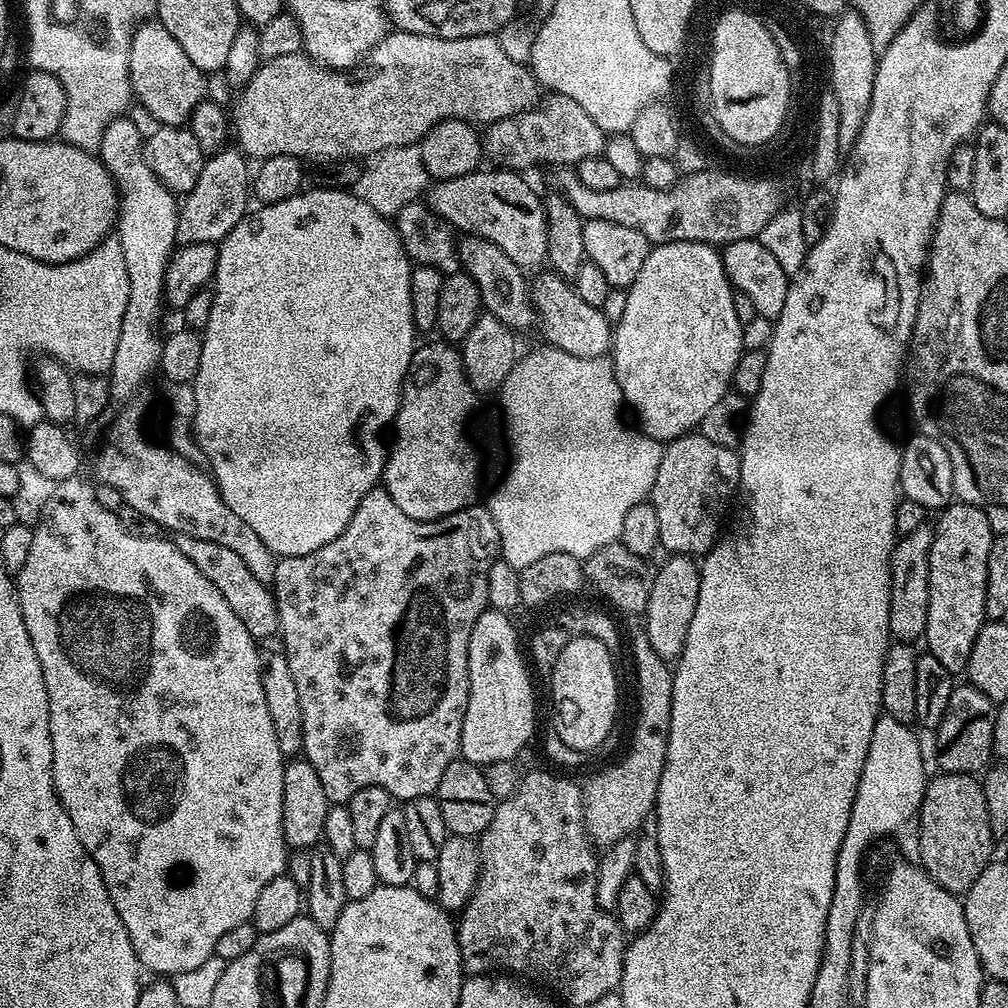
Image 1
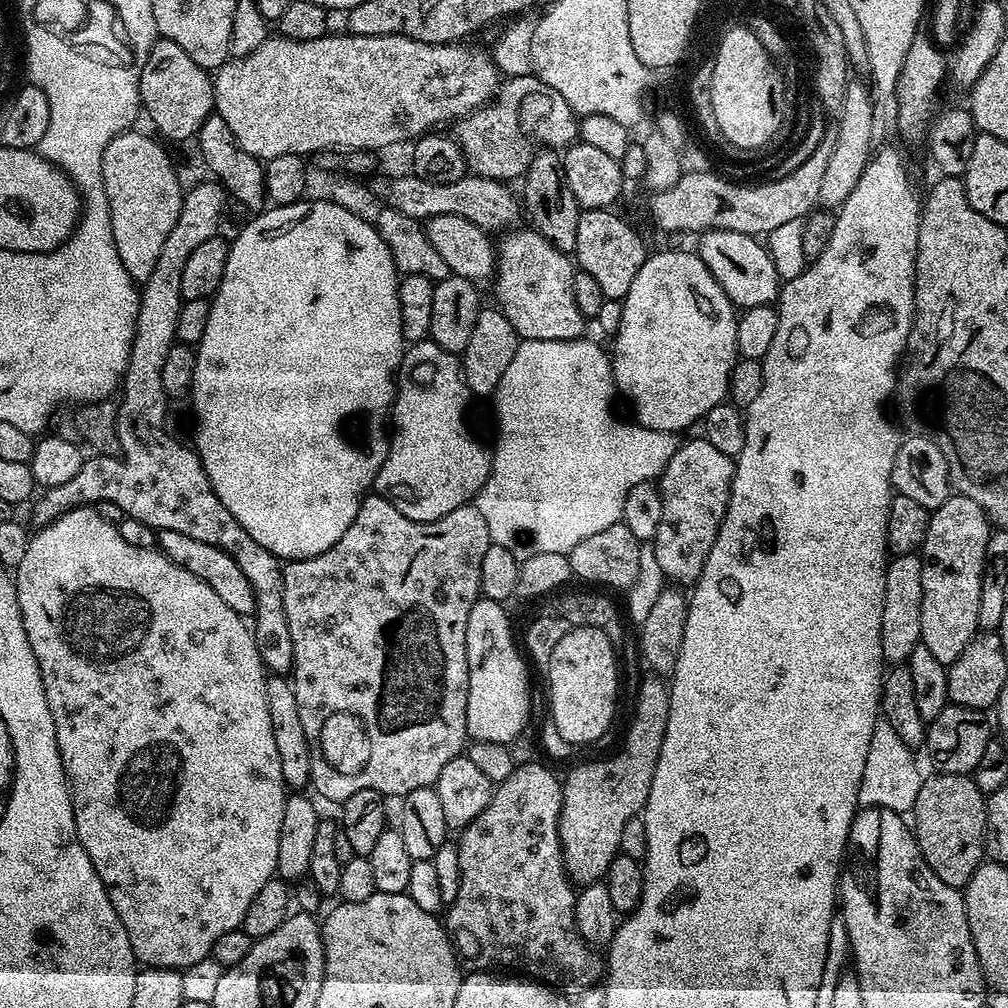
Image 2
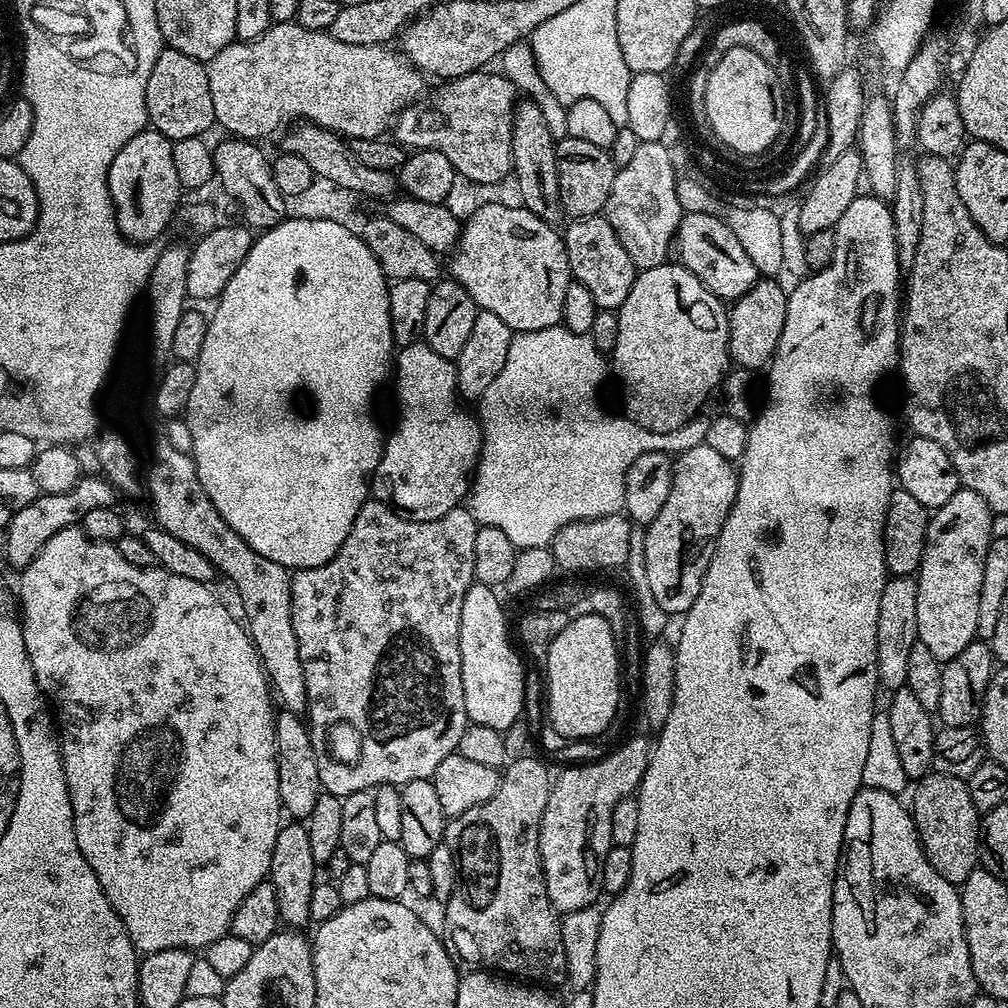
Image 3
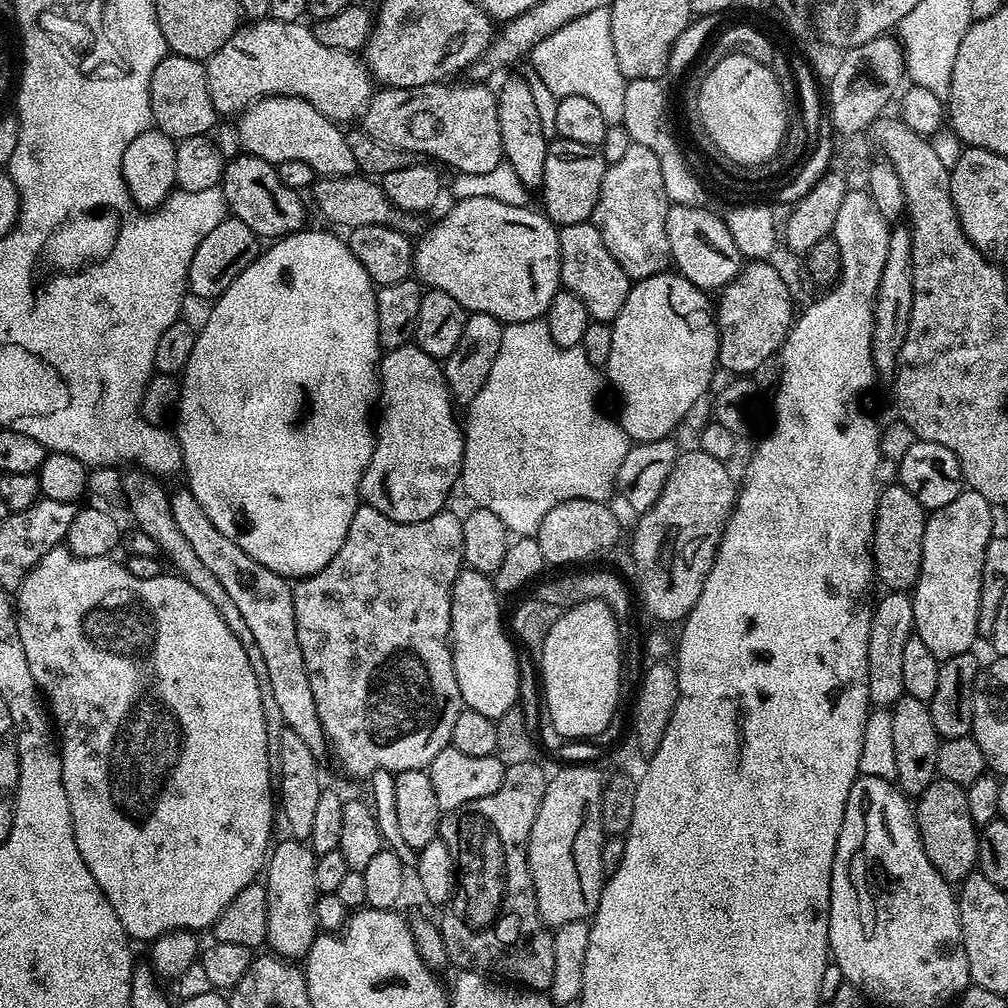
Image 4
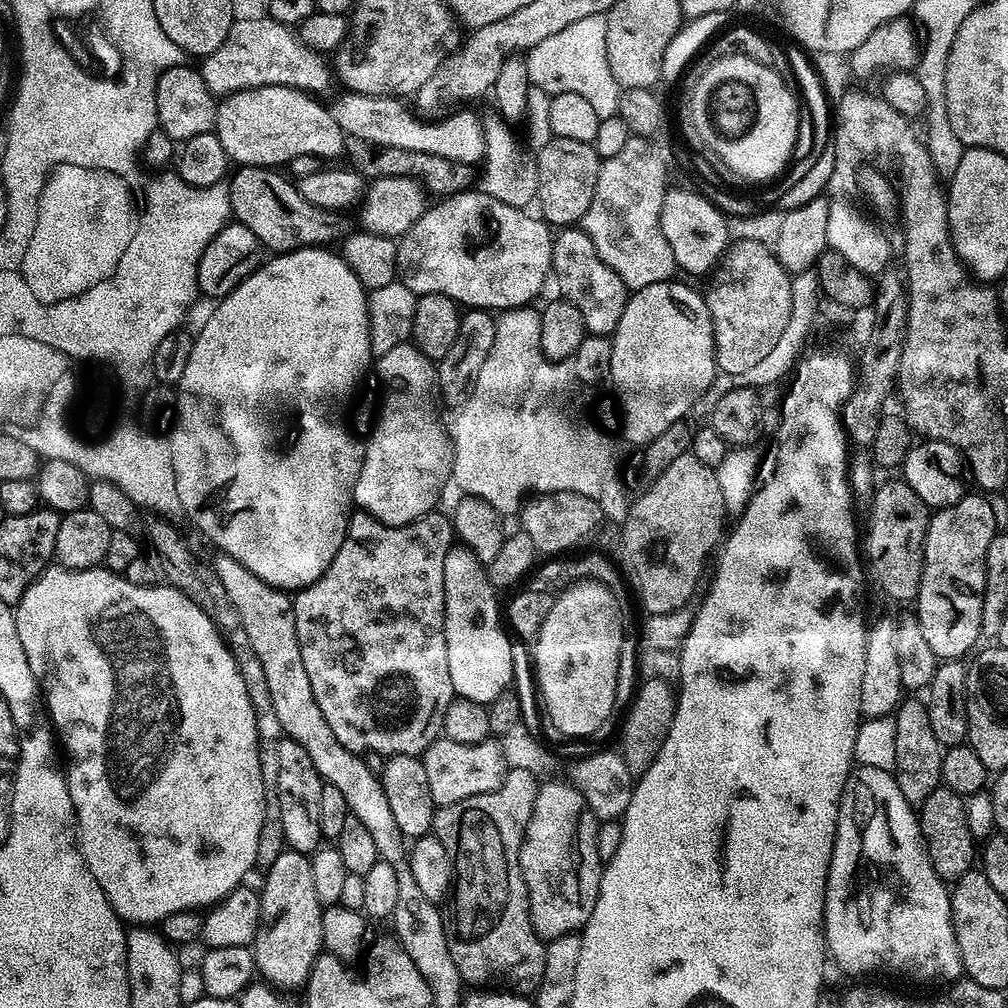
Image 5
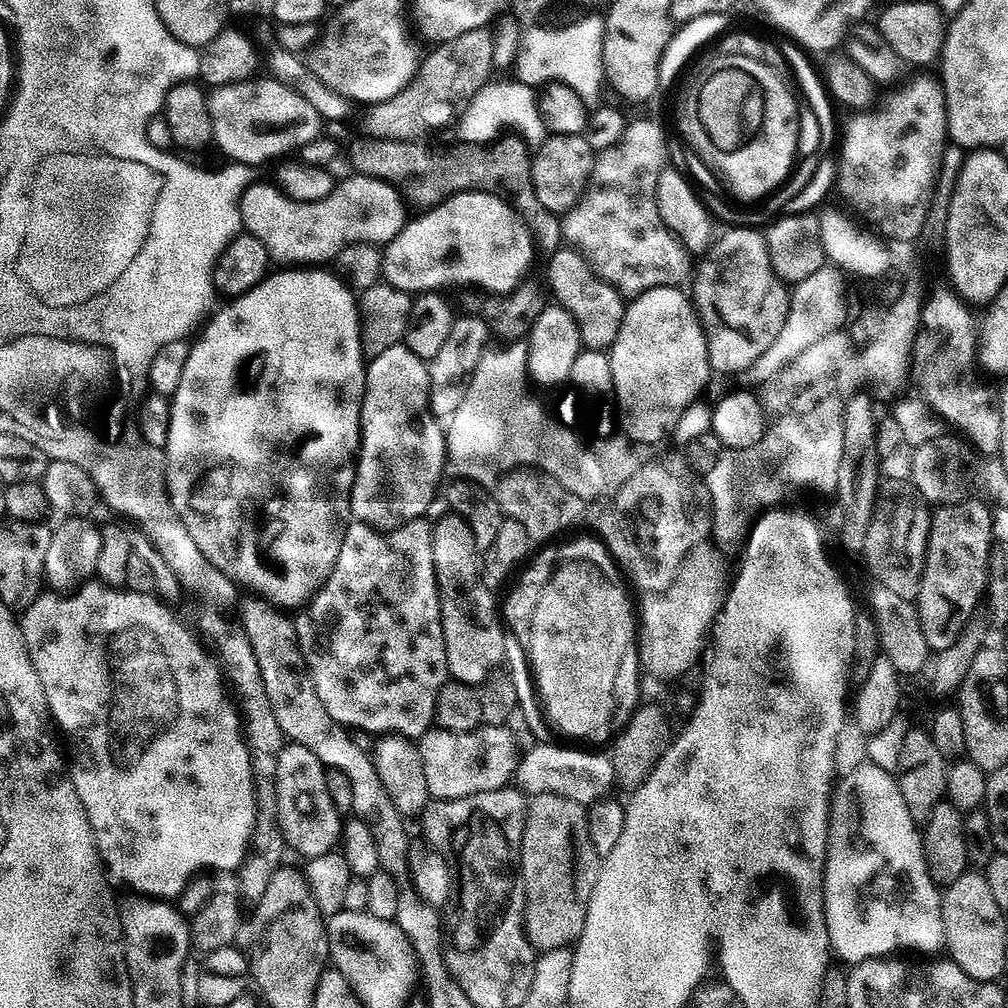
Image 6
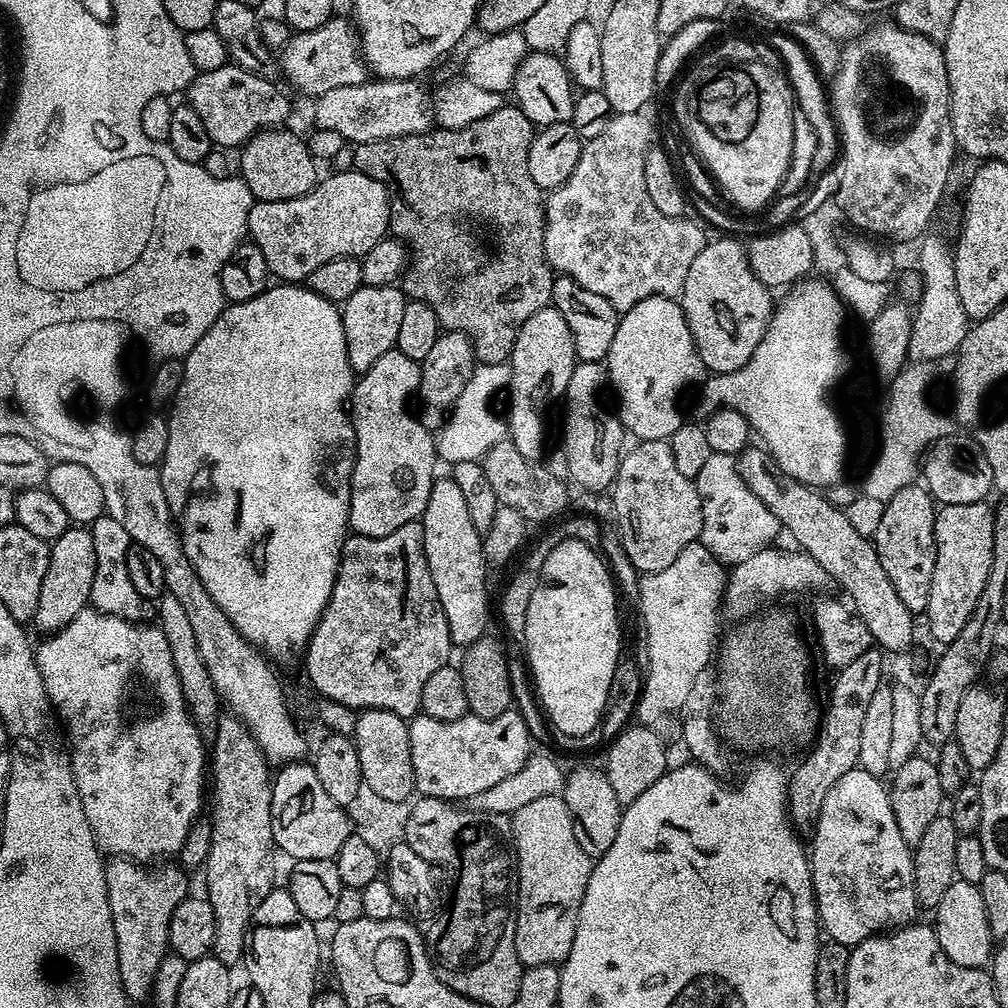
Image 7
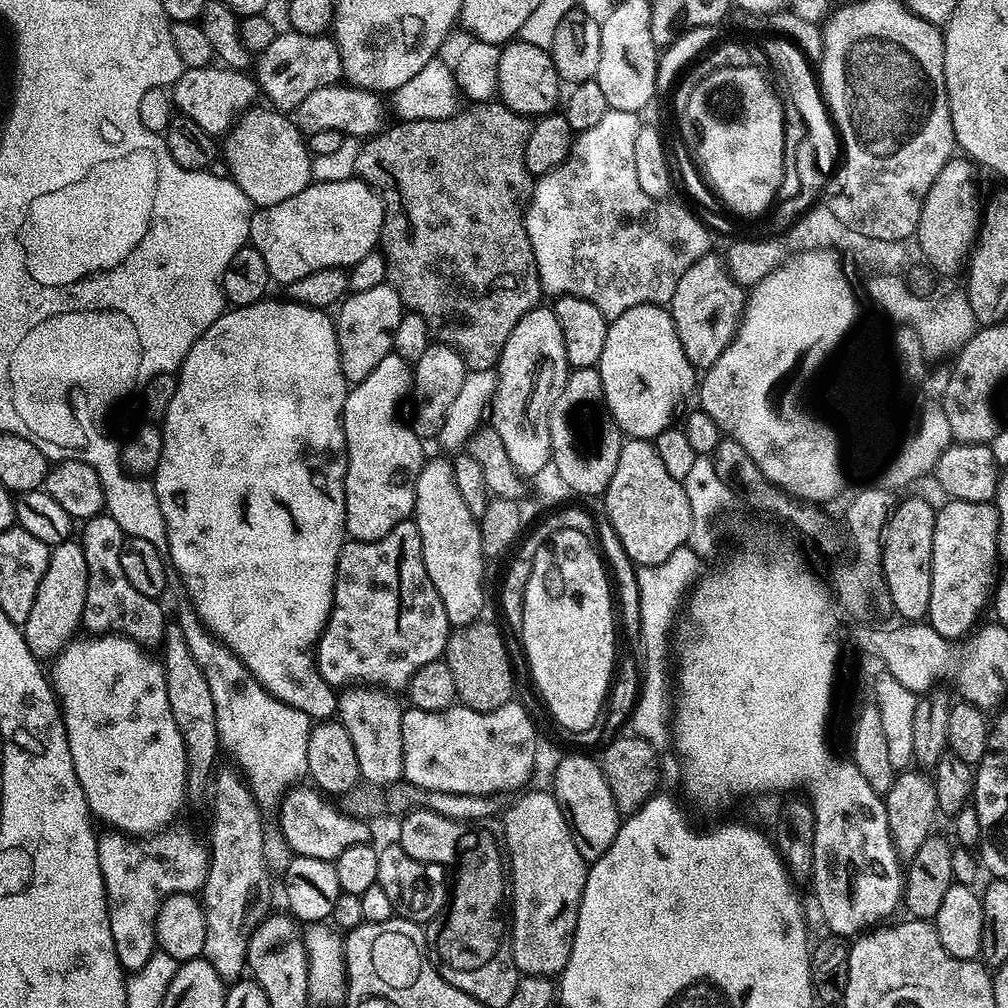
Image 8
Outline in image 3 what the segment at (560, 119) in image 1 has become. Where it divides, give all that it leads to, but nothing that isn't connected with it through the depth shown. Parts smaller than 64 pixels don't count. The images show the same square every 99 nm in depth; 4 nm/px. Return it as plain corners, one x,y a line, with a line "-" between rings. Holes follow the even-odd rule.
492,70
457,76
441,83
437,92
429,91
416,103
400,109
390,128
395,143
408,150
438,150
446,154
457,173
476,184
508,180
513,171
511,128
518,89
499,71
488,71

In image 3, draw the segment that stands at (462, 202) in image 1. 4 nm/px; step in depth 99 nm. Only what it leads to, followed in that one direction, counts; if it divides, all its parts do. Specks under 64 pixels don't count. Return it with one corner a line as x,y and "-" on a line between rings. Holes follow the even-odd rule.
307,122
297,123
293,128
296,129
285,138
283,147
289,152
296,152
298,158
306,158
306,162
310,162
310,170
314,170
317,177
330,179
360,198
370,196
379,202
387,202
397,195
397,177
390,172
370,170
370,166
362,166
362,162
358,162
358,158
354,158
349,150
345,137

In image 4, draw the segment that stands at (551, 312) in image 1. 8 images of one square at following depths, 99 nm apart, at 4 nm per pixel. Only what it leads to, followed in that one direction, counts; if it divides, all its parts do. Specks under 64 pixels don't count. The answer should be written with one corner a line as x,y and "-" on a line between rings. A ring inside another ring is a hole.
467,197
465,200
457,199
453,204
453,208
433,228
431,225
415,241
412,267
421,285
446,290
446,294
457,299
469,313
490,314
504,324
547,317
548,307
562,288
557,225
543,211
531,212
531,207
506,205
494,198

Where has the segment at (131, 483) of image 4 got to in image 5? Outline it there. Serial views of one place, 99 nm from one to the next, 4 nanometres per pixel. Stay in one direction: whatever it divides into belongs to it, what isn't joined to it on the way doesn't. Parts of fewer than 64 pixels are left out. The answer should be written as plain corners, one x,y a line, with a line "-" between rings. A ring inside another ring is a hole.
152,518
147,521
146,533
152,539
152,546
156,550
155,555
160,561
160,571
163,579
171,587
176,588
186,598
193,600
206,615
216,623
228,648
232,651
234,662
242,674
242,682
246,682
246,694
250,694
250,706
254,706
256,715
256,733
260,739
260,765
262,766
262,782
264,783
264,825
262,834
258,838
258,854
256,863
261,869
267,870
278,858
280,852
285,851
284,831
282,830
282,818
278,806
278,741
281,739
280,723
278,714
274,714
274,702
270,702
270,685
266,683
266,674
262,670
262,662
258,662
258,654
254,654
254,646
250,646
250,637
246,635
246,629
242,627
242,618
238,618
238,610
234,602
226,594
222,582
216,577
215,567
203,564
192,553
183,536
175,529
173,523
163,518

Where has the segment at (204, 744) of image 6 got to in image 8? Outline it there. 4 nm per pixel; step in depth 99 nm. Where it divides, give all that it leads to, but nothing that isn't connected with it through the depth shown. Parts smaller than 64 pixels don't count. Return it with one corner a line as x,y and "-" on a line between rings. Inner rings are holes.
100,634
97,635
95,638
84,638
88,640
80,640
81,638
73,639
72,643
68,645
67,648
64,649
63,652
60,653
58,659
51,665
50,668
50,684
51,687
54,689
57,697
58,703
60,706
61,713
64,717
64,729
66,730
66,734
68,735
68,745
70,746
70,758
74,762
74,774
78,774
78,782
82,786
82,790
86,794
86,802
88,803
88,808
91,810
93,817
97,821
105,820
108,823
108,826
111,826
113,829
117,831
121,831
125,834
151,834
154,832
159,832
162,829
166,828
173,820
171,820
176,811
179,810
180,806
186,802
186,791
185,788
187,786
187,760
186,760
186,750
183,746
182,734
179,733
178,726
175,725
174,722
174,715
171,713
170,708
170,701
167,697
167,688
166,688
166,676
164,672
163,663
159,659
156,660
154,657
155,655
149,654
141,645
136,644
133,640
128,639
126,636
122,636
119,634

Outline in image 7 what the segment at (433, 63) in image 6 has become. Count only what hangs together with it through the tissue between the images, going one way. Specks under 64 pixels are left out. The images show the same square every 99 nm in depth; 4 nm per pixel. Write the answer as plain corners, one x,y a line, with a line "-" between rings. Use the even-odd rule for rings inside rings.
369,78
358,86
338,86
338,90
326,90
315,97
316,104
316,128
322,130
334,130
342,134
342,138
349,145
365,144
366,142
378,142
382,138
398,138
409,136
419,132
427,132
434,124
434,104
424,93
424,88
415,79
411,80
382,80

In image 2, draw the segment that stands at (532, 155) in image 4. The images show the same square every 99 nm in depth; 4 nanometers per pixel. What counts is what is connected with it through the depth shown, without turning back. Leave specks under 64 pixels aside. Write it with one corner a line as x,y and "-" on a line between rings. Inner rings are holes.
537,151
522,178
524,192
521,191
520,200
529,225
560,252
570,254
576,249
577,224
582,209
574,194
571,194
569,187
565,185
561,164
561,159
555,151

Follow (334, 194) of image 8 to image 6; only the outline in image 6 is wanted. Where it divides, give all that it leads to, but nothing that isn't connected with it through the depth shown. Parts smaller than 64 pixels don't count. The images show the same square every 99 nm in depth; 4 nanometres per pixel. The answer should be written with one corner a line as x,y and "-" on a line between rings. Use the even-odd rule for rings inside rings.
351,174
344,181
333,183
330,194
326,198
318,198
310,202
292,200
281,193
275,183
259,184
253,182
242,194
240,199
240,222
243,231
249,236
258,238
262,246
266,246
269,261
276,266
324,266
335,261
336,256
346,246
355,244
374,244
383,246
388,244
402,230
406,223
404,208
406,201
400,191
393,184
386,183
373,176

